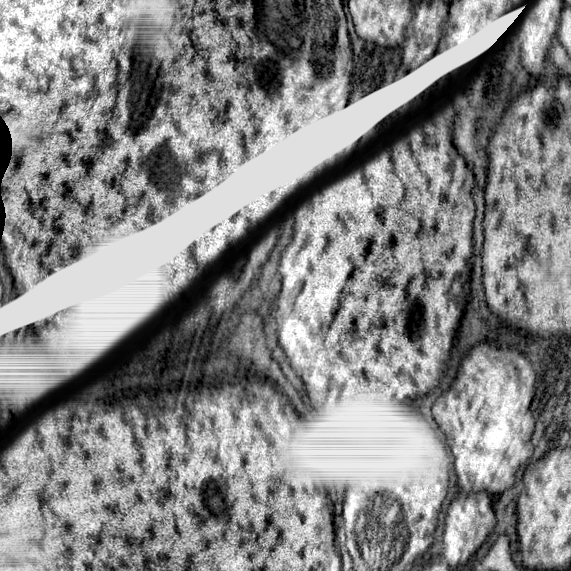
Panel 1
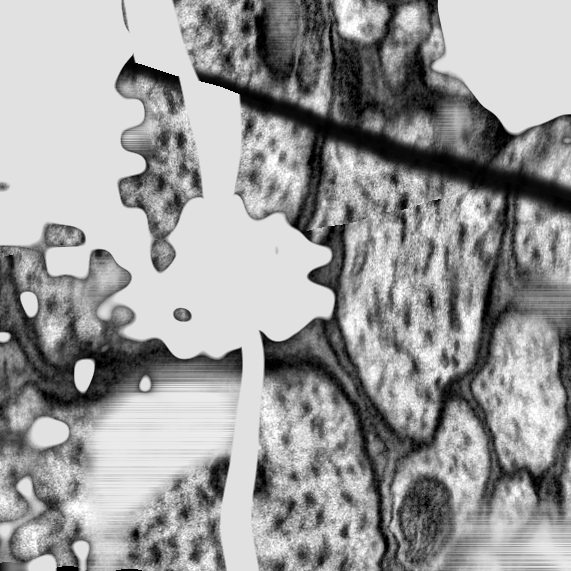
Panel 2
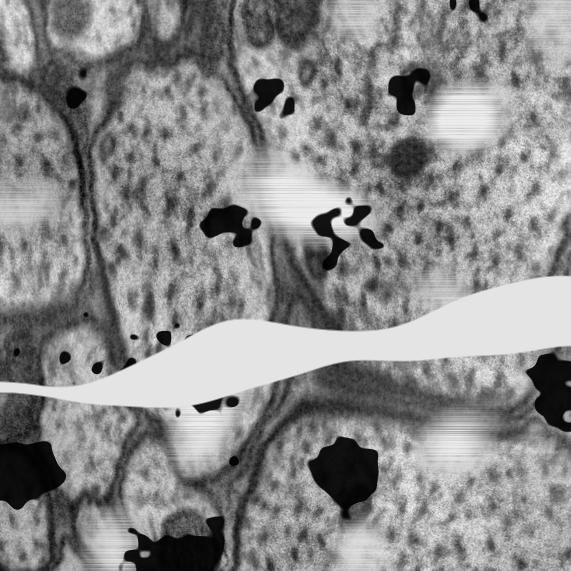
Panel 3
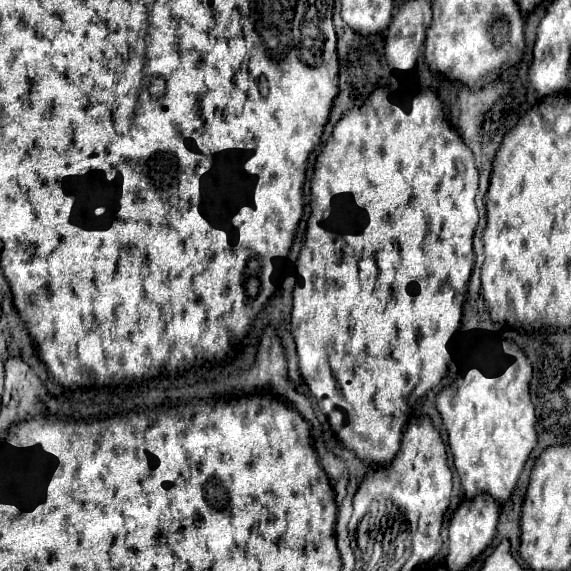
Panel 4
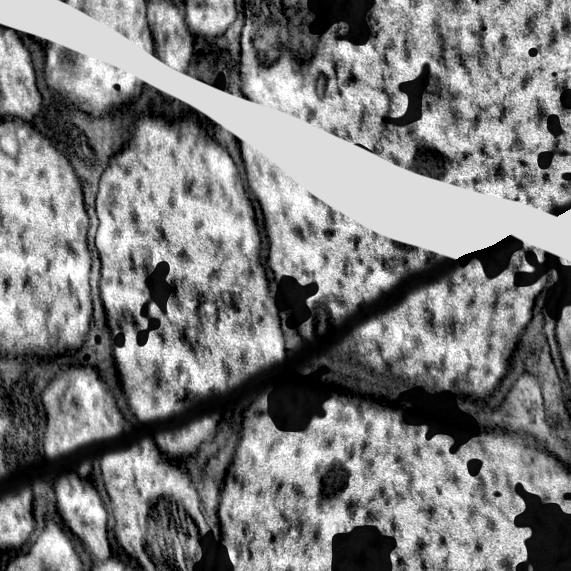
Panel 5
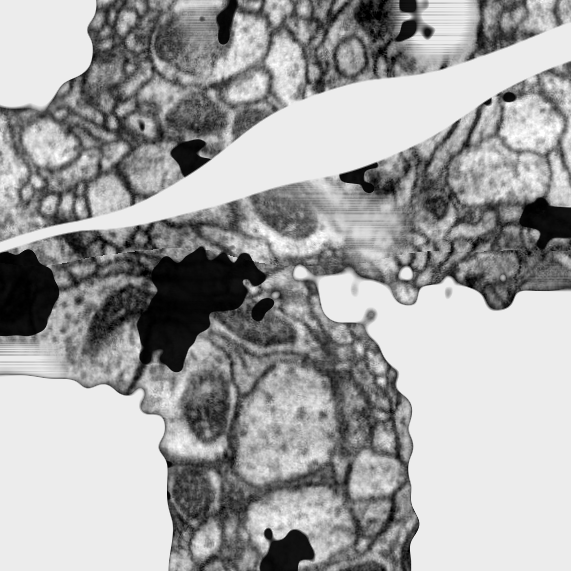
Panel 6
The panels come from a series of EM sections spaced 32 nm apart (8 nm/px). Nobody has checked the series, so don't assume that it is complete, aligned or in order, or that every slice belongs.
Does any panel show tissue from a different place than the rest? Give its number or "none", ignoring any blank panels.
6

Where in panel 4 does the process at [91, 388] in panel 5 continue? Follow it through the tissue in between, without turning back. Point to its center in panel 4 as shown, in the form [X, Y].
[490, 420]

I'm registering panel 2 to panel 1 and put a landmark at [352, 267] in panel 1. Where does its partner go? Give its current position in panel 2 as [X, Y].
[403, 229]

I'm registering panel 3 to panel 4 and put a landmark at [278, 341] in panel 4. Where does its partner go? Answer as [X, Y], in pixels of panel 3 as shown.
[289, 314]

